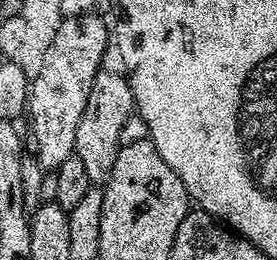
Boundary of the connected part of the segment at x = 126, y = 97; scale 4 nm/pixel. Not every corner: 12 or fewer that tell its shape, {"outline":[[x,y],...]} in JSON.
{"outline":[[101,68],[89,88],[74,155],[106,184],[121,127],[135,110],[130,81]]}

